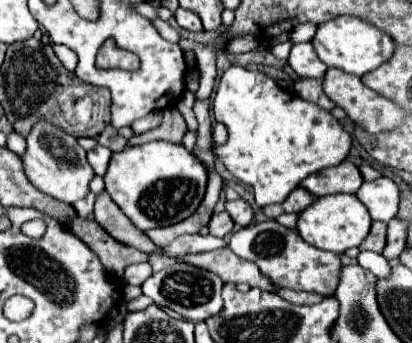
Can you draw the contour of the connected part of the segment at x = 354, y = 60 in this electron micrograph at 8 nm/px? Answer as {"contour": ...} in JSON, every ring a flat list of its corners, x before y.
{"contour":[[335,17,323,25,317,27,315,37,311,39,317,57,327,65,335,67,353,75,365,75,373,69,377,69,381,63,385,63,395,49,395,43,391,37,387,37,383,31,371,27,371,23,355,17]]}

